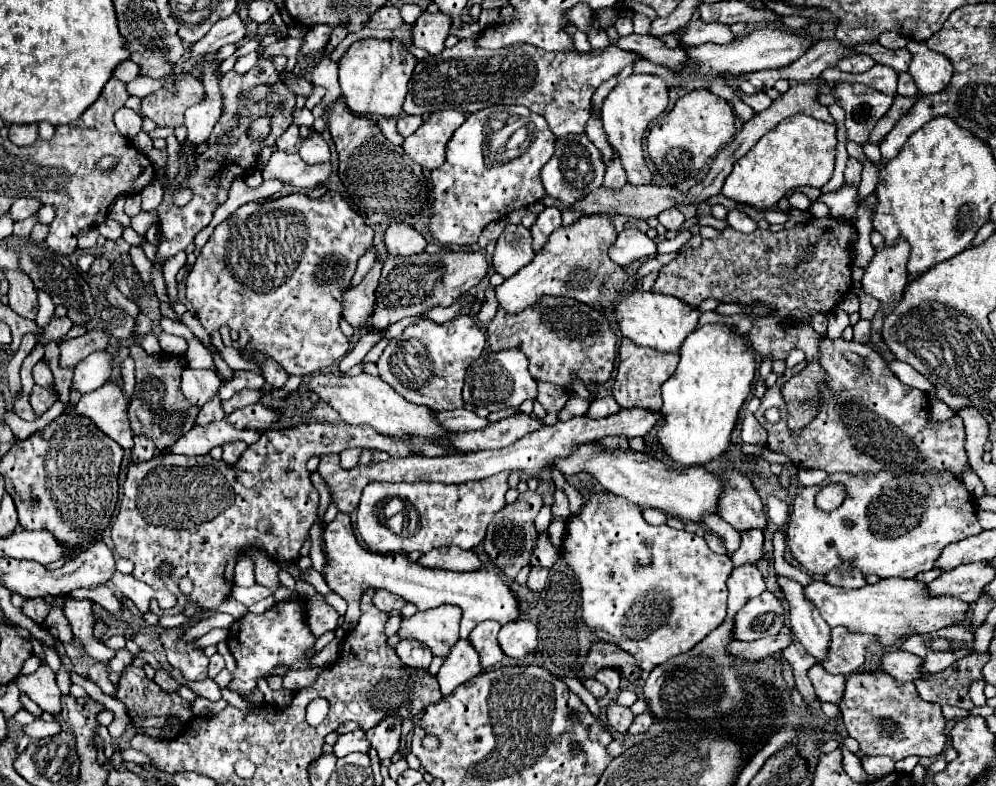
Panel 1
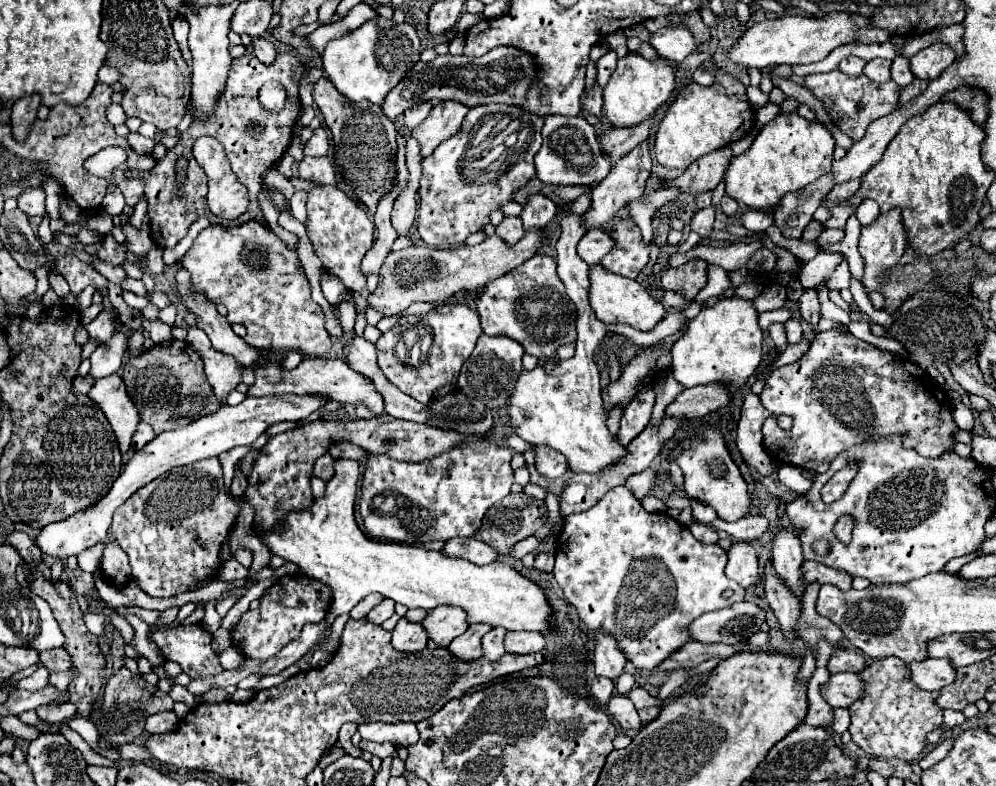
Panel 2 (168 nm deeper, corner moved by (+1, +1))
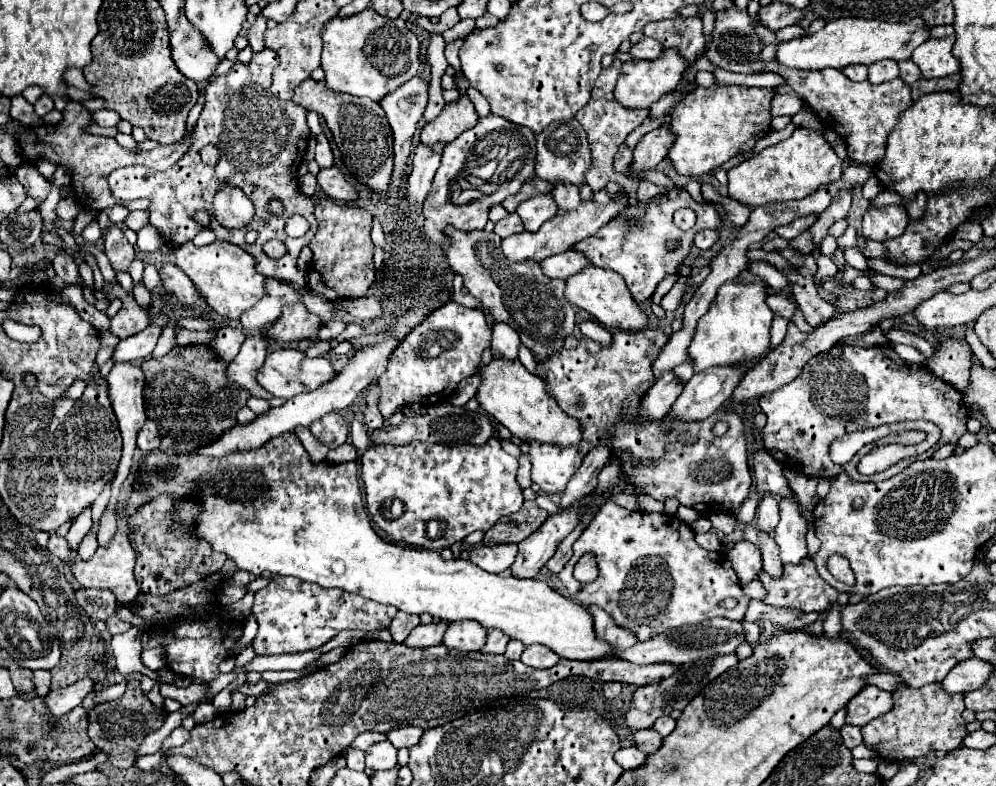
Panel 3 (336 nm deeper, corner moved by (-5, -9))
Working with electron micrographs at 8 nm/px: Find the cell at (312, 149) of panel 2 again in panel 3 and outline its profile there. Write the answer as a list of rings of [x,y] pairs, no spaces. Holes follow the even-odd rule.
[[[324,134],[316,138],[316,162],[320,168],[330,168],[334,164],[334,156],[330,150],[330,142]]]

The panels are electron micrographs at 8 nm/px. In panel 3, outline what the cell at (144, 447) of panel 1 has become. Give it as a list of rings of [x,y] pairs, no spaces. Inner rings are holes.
[[[146,420],[146,424],[142,426],[142,430],[138,432],[138,448],[148,454],[148,452],[156,452],[160,448],[160,436],[156,430],[156,424],[152,420]]]

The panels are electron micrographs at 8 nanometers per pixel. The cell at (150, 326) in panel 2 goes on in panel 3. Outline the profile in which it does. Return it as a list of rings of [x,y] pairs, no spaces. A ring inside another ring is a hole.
[[[136,282],[134,284],[134,288],[132,288],[132,292],[134,292],[134,298],[136,298],[136,302],[138,304],[150,304],[150,300],[152,300],[152,292],[144,286],[144,282]]]

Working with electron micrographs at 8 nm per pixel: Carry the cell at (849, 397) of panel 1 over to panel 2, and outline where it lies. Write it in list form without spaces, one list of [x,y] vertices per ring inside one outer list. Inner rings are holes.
[[[836,330],[822,332],[810,344],[810,350],[794,364],[782,366],[772,372],[766,380],[760,400],[772,416],[764,422],[764,446],[772,458],[784,464],[792,464],[816,474],[828,470],[830,462],[850,446],[866,440],[900,436],[904,448],[916,450],[920,456],[936,458],[946,452],[954,452],[956,440],[954,432],[958,426],[952,420],[952,400],[950,396],[922,370],[918,364],[902,360],[900,356],[878,350],[876,346],[858,340],[848,334],[842,336]],[[776,414],[788,414],[794,420],[794,432],[786,432],[776,424]]]

